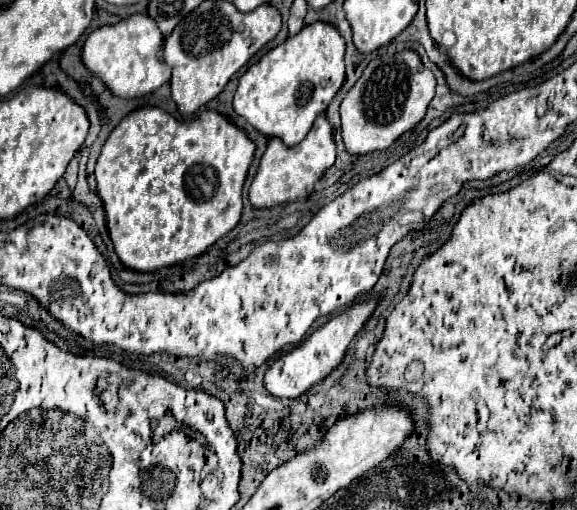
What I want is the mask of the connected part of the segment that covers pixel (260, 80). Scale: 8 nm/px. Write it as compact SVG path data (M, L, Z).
M316 22L304 26L296 36L286 38L280 46L266 52L260 62L252 64L238 80L238 88L234 92L234 110L238 116L246 118L260 134L268 138L280 138L286 146L294 146L310 132L314 118L322 114L340 86L344 84L344 38L340 32L328 22Z

